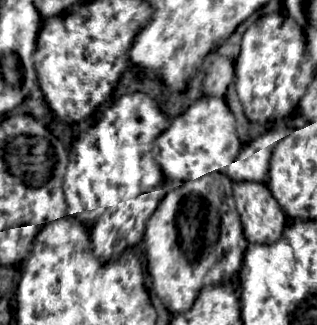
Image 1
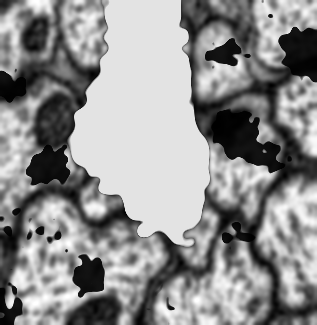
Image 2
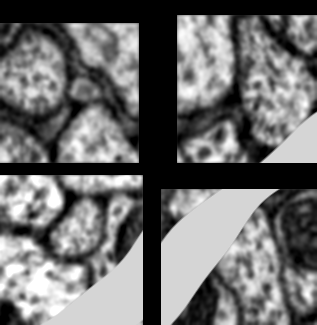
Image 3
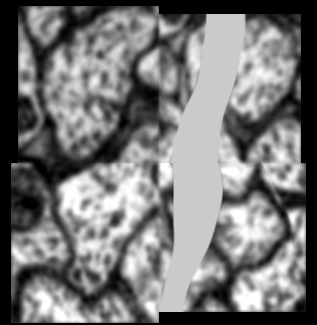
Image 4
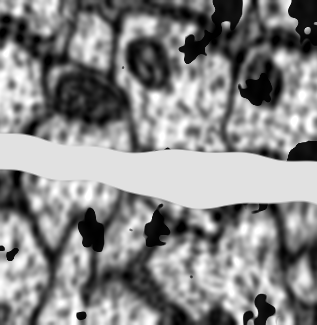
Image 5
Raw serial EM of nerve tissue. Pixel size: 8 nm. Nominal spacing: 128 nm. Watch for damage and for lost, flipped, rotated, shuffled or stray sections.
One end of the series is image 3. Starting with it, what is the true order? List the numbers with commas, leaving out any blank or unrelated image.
3, 1, 4, 2, 5

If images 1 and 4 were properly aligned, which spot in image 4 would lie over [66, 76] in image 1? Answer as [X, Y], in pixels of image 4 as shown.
[72, 125]

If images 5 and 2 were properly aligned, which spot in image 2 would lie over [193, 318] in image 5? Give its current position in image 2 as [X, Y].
[128, 300]

